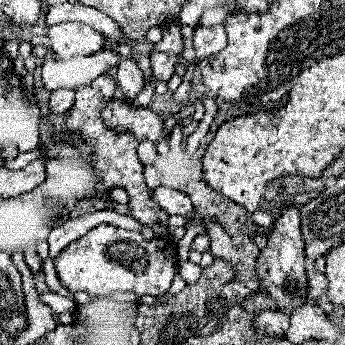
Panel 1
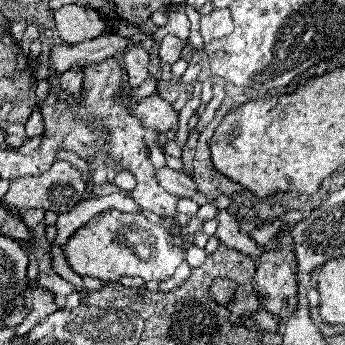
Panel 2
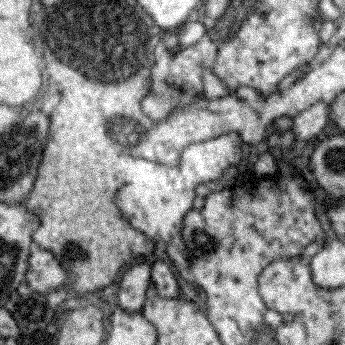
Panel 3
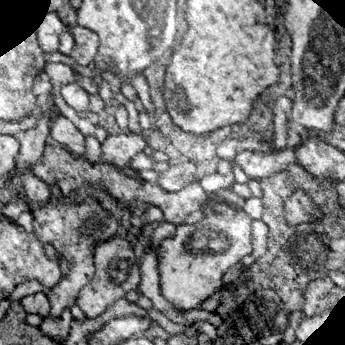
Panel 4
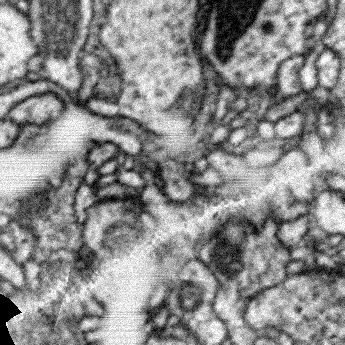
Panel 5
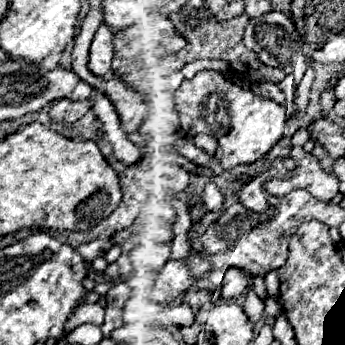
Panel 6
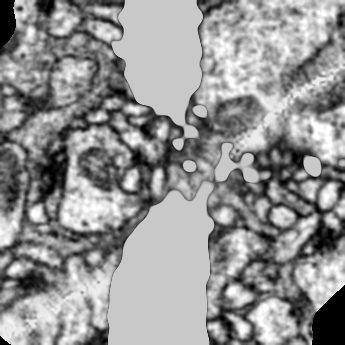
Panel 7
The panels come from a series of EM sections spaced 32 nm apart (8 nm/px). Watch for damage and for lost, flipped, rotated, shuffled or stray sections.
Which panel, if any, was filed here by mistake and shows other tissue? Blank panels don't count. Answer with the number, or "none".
3

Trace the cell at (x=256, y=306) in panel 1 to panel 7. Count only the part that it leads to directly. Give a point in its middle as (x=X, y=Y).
(x=63, y=18)

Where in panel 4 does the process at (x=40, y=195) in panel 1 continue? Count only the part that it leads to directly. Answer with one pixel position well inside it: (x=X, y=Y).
(x=118, y=273)

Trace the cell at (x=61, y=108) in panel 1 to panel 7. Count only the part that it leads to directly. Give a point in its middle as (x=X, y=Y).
(x=235, y=295)

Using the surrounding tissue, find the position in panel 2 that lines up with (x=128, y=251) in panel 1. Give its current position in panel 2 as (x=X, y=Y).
(x=134, y=235)

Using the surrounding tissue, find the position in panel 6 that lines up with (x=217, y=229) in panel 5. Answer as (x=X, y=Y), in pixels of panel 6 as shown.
(x=218, y=227)

